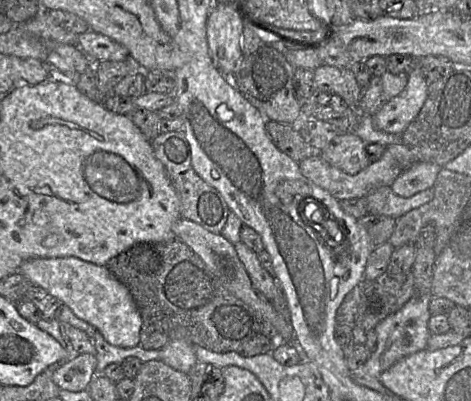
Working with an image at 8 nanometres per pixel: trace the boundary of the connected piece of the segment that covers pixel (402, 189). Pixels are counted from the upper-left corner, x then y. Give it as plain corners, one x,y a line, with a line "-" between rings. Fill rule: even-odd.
418,161
401,173
390,187
396,195
409,198
418,192
432,189
441,168
436,164

